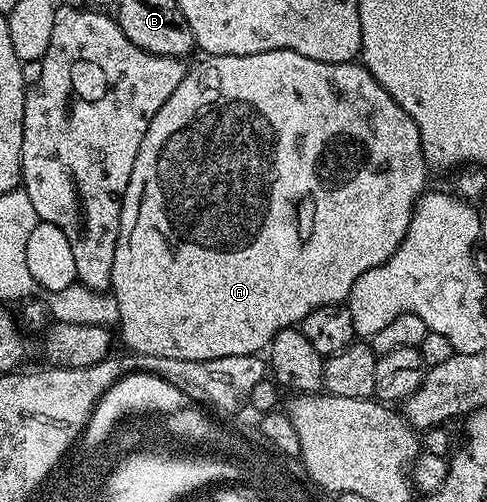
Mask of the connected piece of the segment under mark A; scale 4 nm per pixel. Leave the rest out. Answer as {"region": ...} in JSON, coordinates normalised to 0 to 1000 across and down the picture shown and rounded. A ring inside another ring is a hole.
{"region":[[[554,100],[536,104],[520,112],[462,112],[460,108],[437,108],[415,118],[398,133],[386,137],[372,167],[355,175],[355,191],[331,207],[331,223],[314,231],[306,255],[298,263],[298,279],[290,279],[290,295],[281,303],[281,319],[273,319],[273,351],[265,351],[265,367],[257,375],[253,392],[253,412],[248,414],[248,446],[244,448],[244,468],[240,470],[240,502],[232,510],[232,534],[228,536],[226,584],[234,586],[244,608],[244,637],[240,673],[255,681],[259,695],[271,705],[296,705],[300,713],[314,709],[339,709],[347,717],[396,717],[398,721],[419,721],[421,717],[454,717],[454,709],[503,709],[505,705],[532,705],[554,691],[559,677],[569,669],[569,661],[595,657],[612,651],[634,622],[643,622],[661,610],[694,610],[710,604],[721,588],[725,566],[758,534],[774,534],[815,502],[823,478],[832,478],[832,462],[844,444],[844,432],[852,426],[852,406],[860,392],[879,376],[877,345],[881,333],[869,297],[864,295],[864,271],[856,247],[848,247],[848,231],[774,167],[774,159],[756,141],[754,133],[727,124],[653,124],[634,120],[634,112],[618,112],[618,104],[593,104],[591,100]]]}

